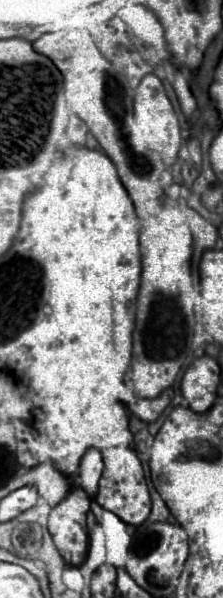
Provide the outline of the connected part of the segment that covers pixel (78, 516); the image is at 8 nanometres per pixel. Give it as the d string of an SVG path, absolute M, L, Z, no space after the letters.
M84 489L74 491L58 503L48 521L48 531L56 549L68 565L80 565L86 543L86 513L90 509L90 497Z

